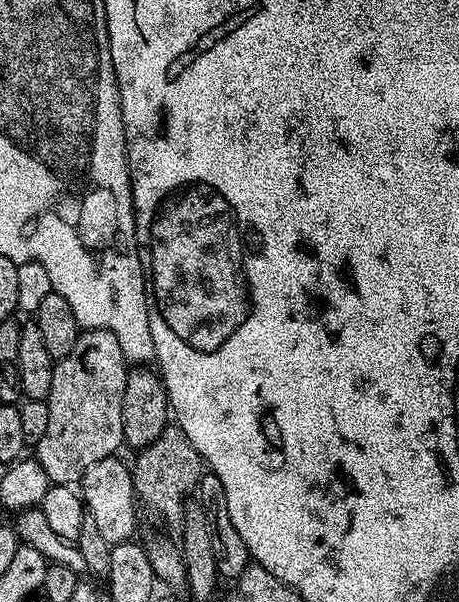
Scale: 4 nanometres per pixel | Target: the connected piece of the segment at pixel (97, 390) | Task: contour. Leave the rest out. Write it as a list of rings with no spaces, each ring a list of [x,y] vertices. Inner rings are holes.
[[[87,329],[79,332],[72,351],[68,351],[68,355],[57,358],[52,371],[52,391],[46,396],[45,400],[48,407],[48,431],[44,431],[44,439],[36,442],[36,449],[38,449],[36,459],[42,465],[42,469],[48,475],[50,482],[55,485],[73,486],[75,483],[81,482],[83,475],[88,471],[88,467],[92,467],[95,463],[100,463],[100,459],[115,456],[119,452],[118,448],[123,448],[124,419],[122,418],[122,404],[124,403],[124,387],[126,386],[127,372],[128,362],[124,351],[120,351],[120,339],[116,339],[116,335],[112,335],[112,331],[107,329]]]

